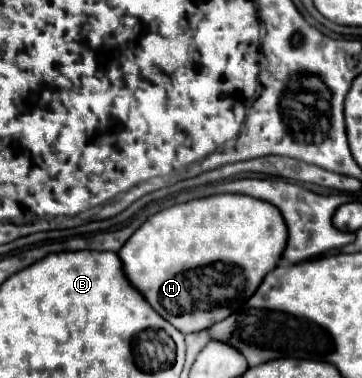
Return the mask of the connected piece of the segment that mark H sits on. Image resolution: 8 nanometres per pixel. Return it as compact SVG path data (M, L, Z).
M215 194L175 204L153 214L125 242L119 250L119 258L123 260L125 276L139 292L143 292L147 302L179 332L189 334L205 330L239 310L239 306L255 294L263 278L279 264L283 246L287 246L287 226L283 226L283 216L275 206L247 194Z

